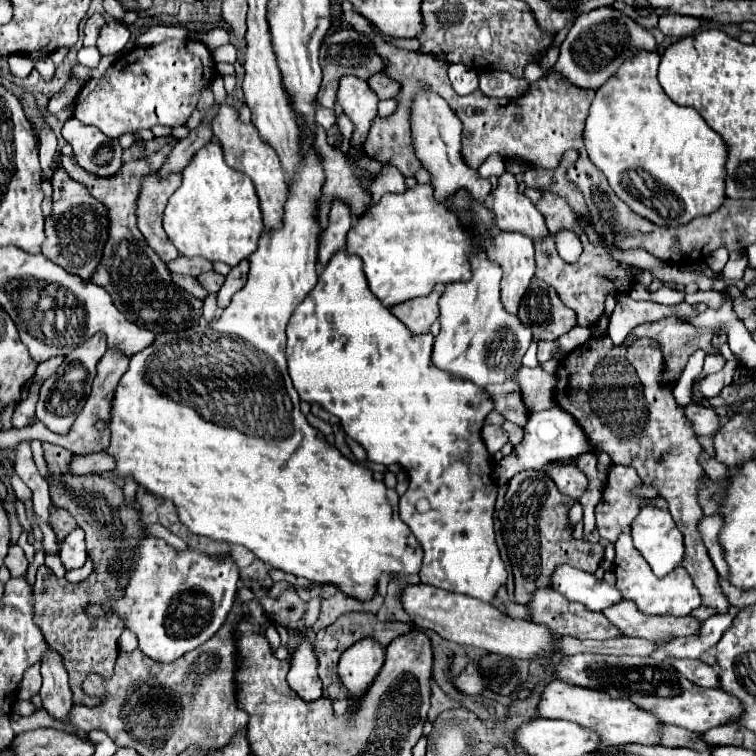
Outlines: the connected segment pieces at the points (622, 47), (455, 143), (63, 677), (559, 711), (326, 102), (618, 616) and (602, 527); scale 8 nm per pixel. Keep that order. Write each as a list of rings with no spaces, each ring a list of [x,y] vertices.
[[[597,7],[577,17],[575,25],[569,29],[565,41],[561,43],[561,53],[553,69],[541,69],[537,63],[529,63],[523,71],[523,77],[529,83],[533,83],[549,71],[559,71],[563,77],[567,77],[577,87],[599,89],[619,69],[619,65],[635,57],[637,51],[657,51],[655,37],[647,29],[637,25],[631,17],[621,13],[619,9]]]
[[[419,93],[413,103],[411,111],[411,129],[413,129],[413,147],[417,157],[423,161],[425,169],[431,173],[433,189],[439,201],[445,201],[459,189],[467,189],[473,199],[485,201],[491,191],[491,181],[481,179],[477,171],[469,169],[461,157],[461,121],[457,115],[449,109],[447,101],[441,99],[437,93]]]
[[[49,651],[41,663],[43,687],[39,691],[43,699],[43,709],[57,721],[67,721],[73,709],[73,699],[67,683],[67,671],[61,663],[57,651]]]
[[[551,681],[543,691],[537,705],[539,717],[545,719],[565,719],[577,723],[589,731],[595,731],[601,737],[603,745],[625,745],[625,743],[659,743],[659,721],[653,719],[647,711],[641,711],[627,699],[611,699],[603,691],[593,691],[577,685],[567,685]]]
[[[343,27],[343,29],[339,29],[323,39],[319,63],[323,69],[323,81],[319,87],[319,103],[323,107],[329,107],[329,109],[333,109],[333,99],[335,99],[335,91],[337,91],[337,83],[339,83],[341,75],[357,75],[361,79],[369,79],[371,75],[383,73],[383,69],[385,69],[385,61],[377,53],[377,49],[369,41],[369,37],[361,35],[353,27]]]
[[[623,599],[607,609],[603,615],[627,637],[643,637],[649,641],[661,641],[667,637],[681,637],[697,633],[699,621],[693,617],[657,617],[637,611],[635,603]]]
[[[613,465],[611,471],[607,473],[607,485],[603,491],[603,497],[599,501],[599,505],[595,507],[595,515],[597,515],[597,531],[603,539],[615,543],[619,539],[621,533],[631,533],[631,523],[637,517],[637,513],[645,507],[645,505],[653,505],[655,499],[647,499],[647,497],[639,497],[633,493],[635,487],[643,485],[641,477],[637,475],[637,471],[633,467],[625,467],[625,465]]]

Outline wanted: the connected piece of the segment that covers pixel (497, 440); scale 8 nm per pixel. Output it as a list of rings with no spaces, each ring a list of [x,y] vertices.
[[[486,425],[482,429],[482,438],[490,453],[496,453],[509,441],[507,433],[501,426]]]

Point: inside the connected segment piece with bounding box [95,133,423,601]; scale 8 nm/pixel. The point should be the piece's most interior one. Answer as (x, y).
(297, 503)

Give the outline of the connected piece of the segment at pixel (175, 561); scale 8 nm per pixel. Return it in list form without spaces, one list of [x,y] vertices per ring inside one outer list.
[[[143,537],[133,551],[129,581],[121,593],[107,593],[103,603],[85,607],[91,617],[115,613],[137,635],[147,657],[169,663],[211,639],[225,623],[239,581],[239,567],[231,555],[211,557],[193,549],[177,551],[165,539]]]

